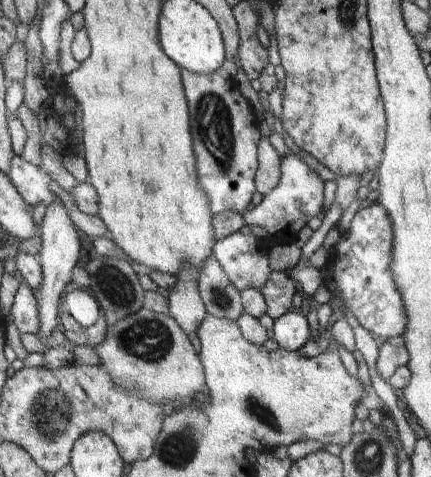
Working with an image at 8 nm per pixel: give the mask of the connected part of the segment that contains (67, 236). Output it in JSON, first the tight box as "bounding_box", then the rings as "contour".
{"bounding_box":[34,196,85,339],"contour":[[[57,196],[51,205],[45,209],[45,215],[41,223],[41,246],[42,249],[36,255],[40,261],[43,272],[43,281],[40,289],[34,296],[37,300],[41,320],[40,335],[37,338],[45,339],[56,329],[60,320],[62,298],[68,290],[68,283],[72,283],[72,270],[75,266],[81,265],[85,260],[85,253],[80,238],[78,237],[77,226],[72,223],[68,209]]]}

